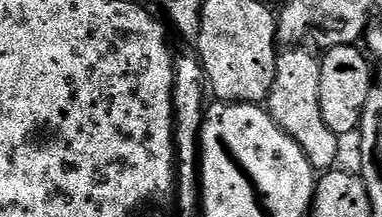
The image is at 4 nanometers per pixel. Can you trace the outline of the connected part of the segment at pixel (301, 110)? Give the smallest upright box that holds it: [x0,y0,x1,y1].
[265,46,340,173]

